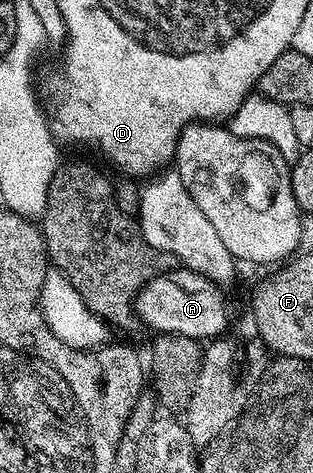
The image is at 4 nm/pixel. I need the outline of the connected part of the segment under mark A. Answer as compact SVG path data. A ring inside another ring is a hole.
M178 267L170 273L159 275L148 281L139 291L135 302L138 322L153 329L154 334L174 333L187 335L191 339L204 342L217 339L229 325L229 305L225 302L222 286L195 271Z

